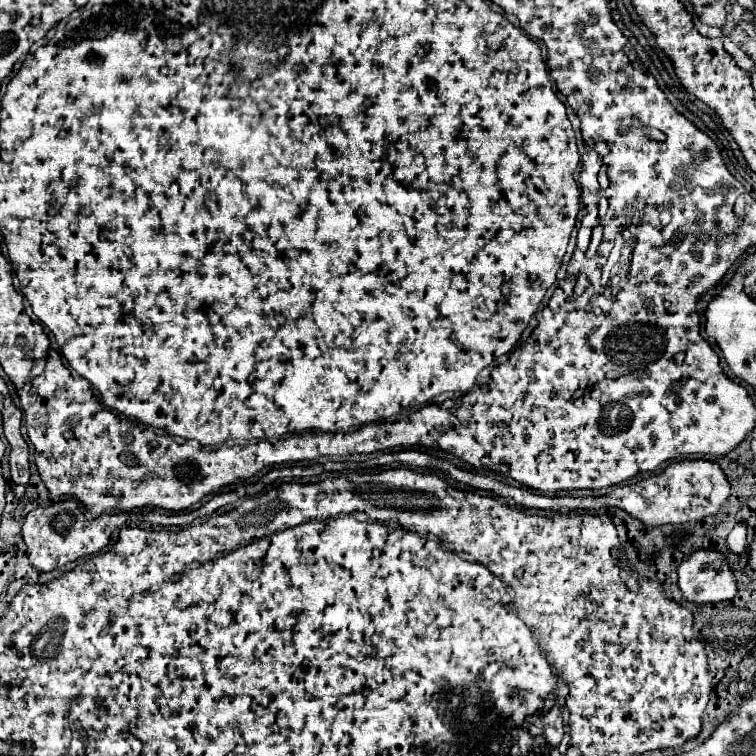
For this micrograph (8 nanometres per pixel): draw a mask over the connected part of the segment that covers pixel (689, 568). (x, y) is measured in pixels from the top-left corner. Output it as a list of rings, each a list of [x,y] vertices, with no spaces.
[[[702,549],[678,565],[678,587],[692,603],[718,603],[736,595],[736,579],[718,551]]]

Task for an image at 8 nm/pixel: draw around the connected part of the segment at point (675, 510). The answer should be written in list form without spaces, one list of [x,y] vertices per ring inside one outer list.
[[[684,459],[672,463],[658,475],[650,475],[634,485],[616,487],[600,497],[582,497],[580,509],[598,509],[598,507],[618,507],[628,511],[632,517],[640,519],[646,527],[656,527],[664,523],[688,523],[700,521],[704,517],[716,515],[720,507],[730,497],[730,483],[722,467],[706,459]]]

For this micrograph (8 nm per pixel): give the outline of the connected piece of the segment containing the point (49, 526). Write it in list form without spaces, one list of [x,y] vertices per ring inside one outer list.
[[[58,501],[48,509],[38,507],[30,511],[22,525],[22,537],[28,547],[26,555],[30,565],[38,573],[50,573],[74,563],[80,557],[102,551],[112,539],[112,515],[100,515],[92,519],[78,509],[76,501]]]

